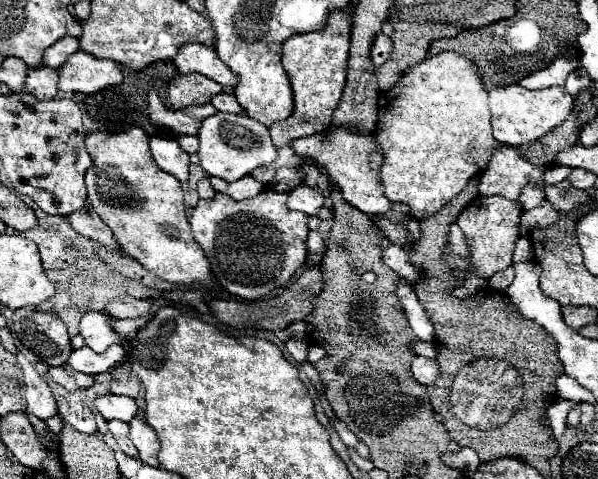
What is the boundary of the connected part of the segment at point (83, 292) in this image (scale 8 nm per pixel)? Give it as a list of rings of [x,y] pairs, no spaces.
[[[91,257],[91,259],[77,259],[71,267],[67,267],[67,269],[51,269],[51,271],[45,271],[45,275],[47,275],[47,279],[55,285],[55,295],[53,295],[47,303],[39,305],[37,309],[39,309],[39,311],[55,313],[55,315],[67,325],[69,337],[75,337],[75,335],[79,333],[79,319],[81,319],[85,313],[89,313],[89,311],[103,311],[103,309],[107,307],[107,303],[109,303],[115,295],[121,293],[119,281],[121,281],[121,277],[125,277],[125,275],[121,275],[121,273],[115,273],[115,271],[107,269],[107,265],[105,265],[101,259],[95,259],[95,257]]]

